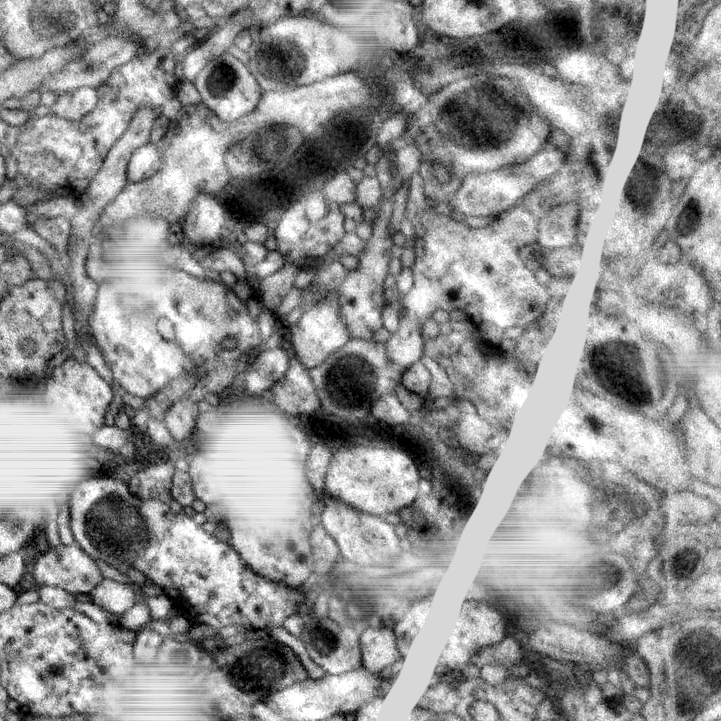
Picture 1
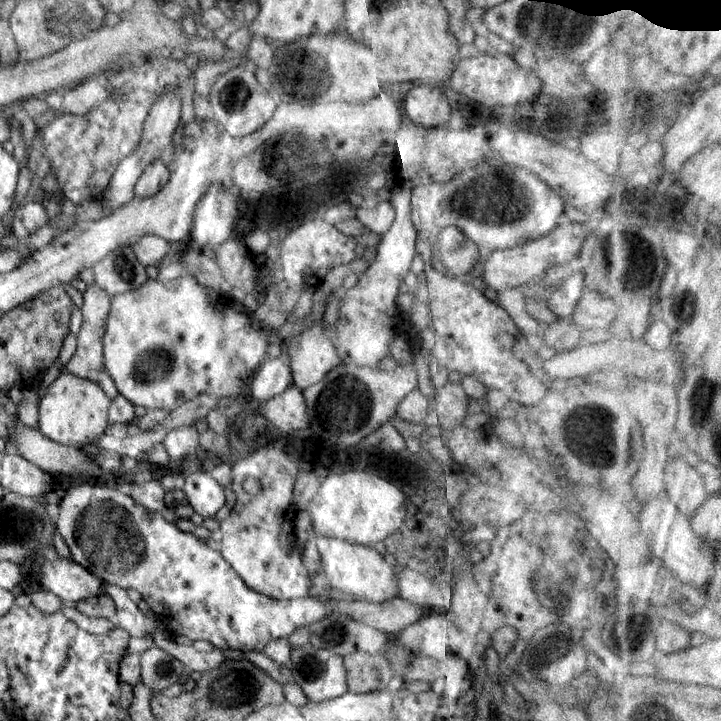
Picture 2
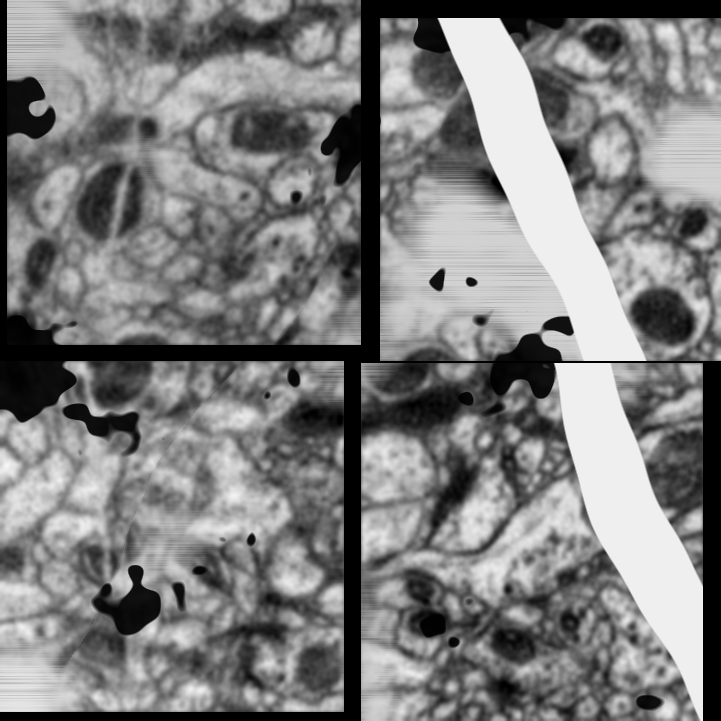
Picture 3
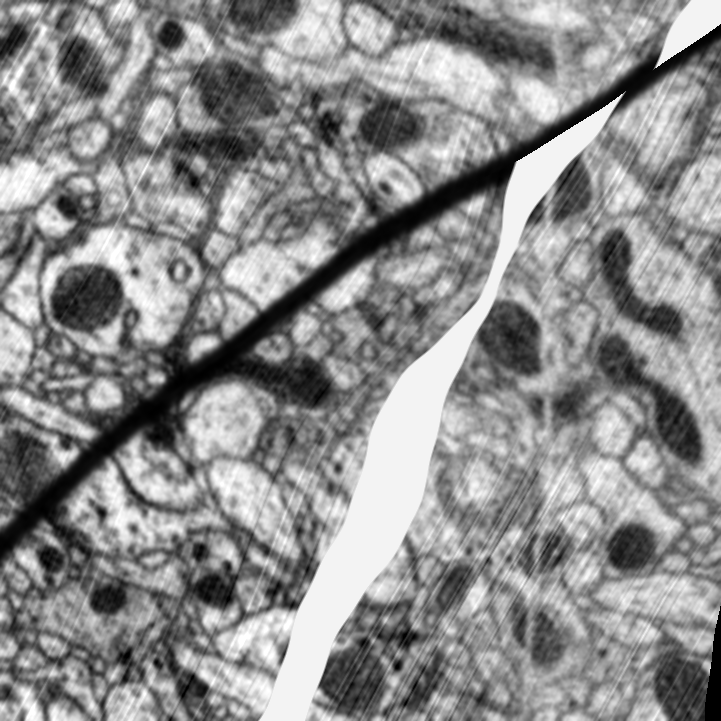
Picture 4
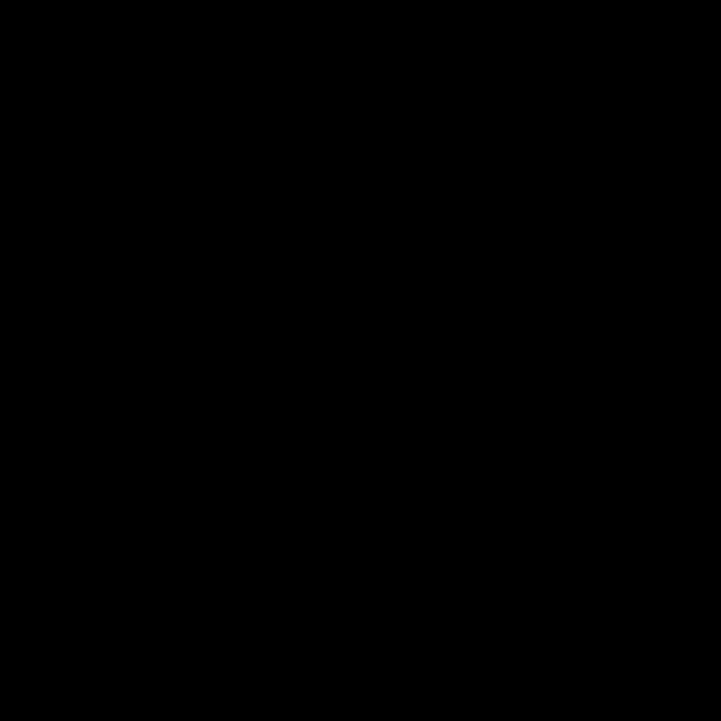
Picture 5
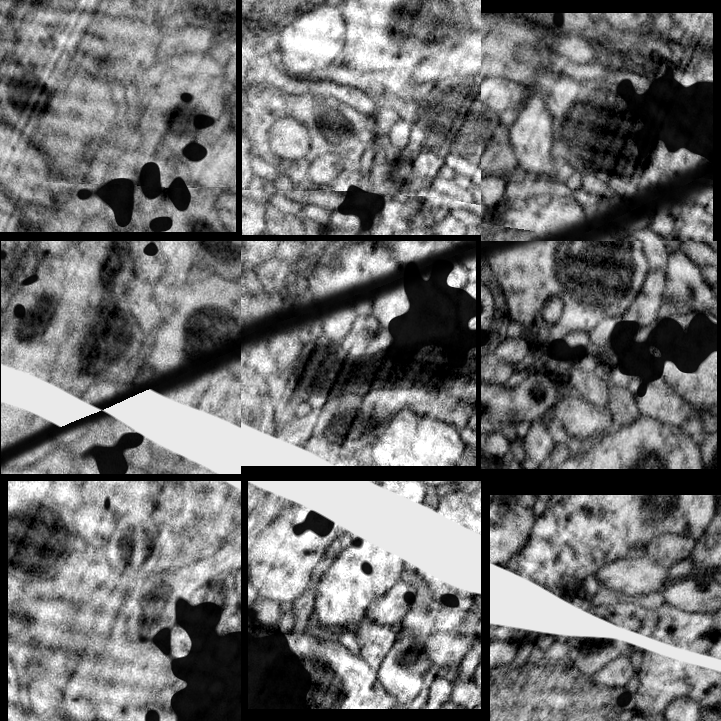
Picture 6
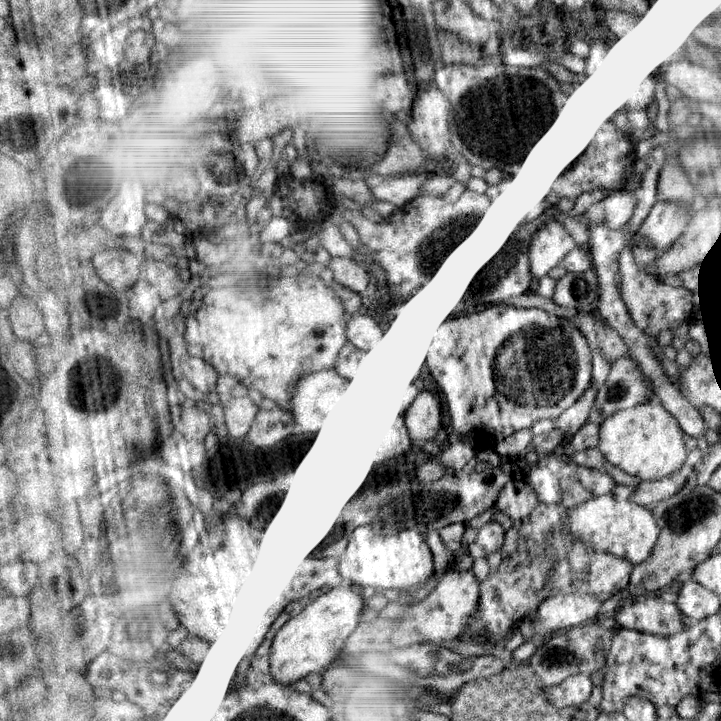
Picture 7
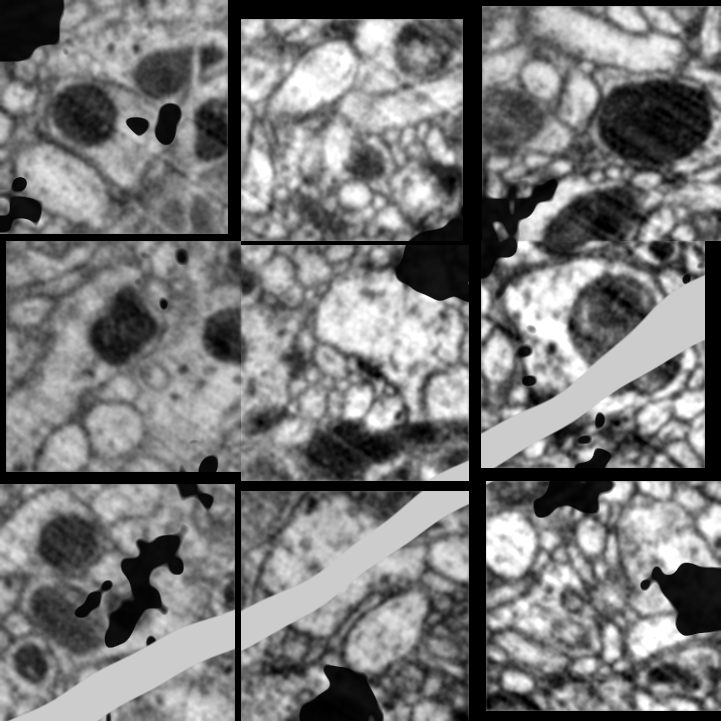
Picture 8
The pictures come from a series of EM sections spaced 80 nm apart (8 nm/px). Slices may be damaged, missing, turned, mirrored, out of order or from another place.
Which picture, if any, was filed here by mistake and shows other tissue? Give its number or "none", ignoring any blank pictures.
none

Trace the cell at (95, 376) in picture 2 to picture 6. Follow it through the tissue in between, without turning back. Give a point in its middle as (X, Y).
(647, 309)

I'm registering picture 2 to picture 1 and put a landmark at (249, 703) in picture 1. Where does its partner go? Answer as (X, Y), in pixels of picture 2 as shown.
(225, 719)

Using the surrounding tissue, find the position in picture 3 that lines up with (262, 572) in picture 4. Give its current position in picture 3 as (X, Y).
(365, 606)

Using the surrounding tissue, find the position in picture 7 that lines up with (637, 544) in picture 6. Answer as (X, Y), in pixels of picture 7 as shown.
(581, 574)

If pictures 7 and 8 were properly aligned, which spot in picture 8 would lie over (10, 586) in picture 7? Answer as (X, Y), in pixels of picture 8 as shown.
(120, 537)

